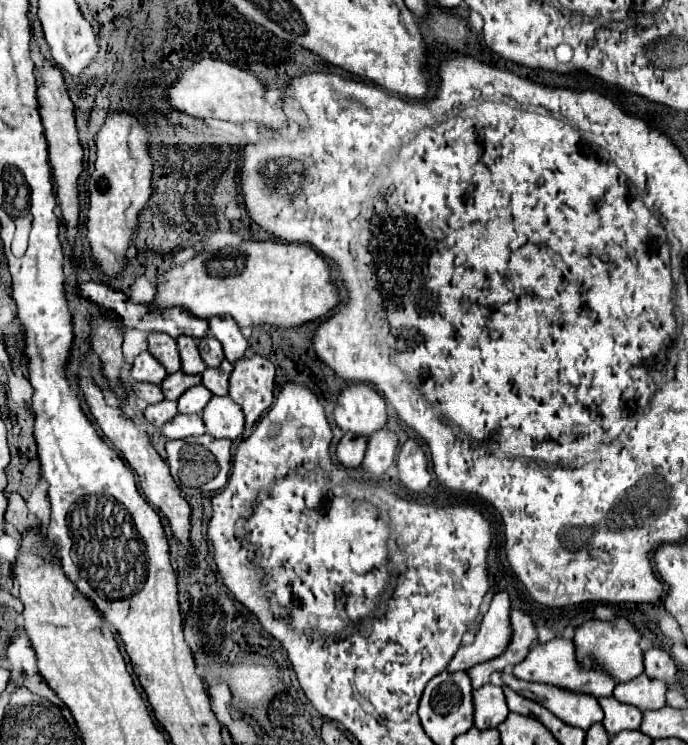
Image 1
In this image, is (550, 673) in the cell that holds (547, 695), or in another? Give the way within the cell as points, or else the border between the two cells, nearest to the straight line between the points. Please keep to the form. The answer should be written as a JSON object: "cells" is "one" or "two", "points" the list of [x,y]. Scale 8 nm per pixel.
{"cells":"two","points":[[511,669],[512,673],[521,680],[555,685],[561,688],[566,688],[567,690],[573,692],[595,695],[598,699]]}

